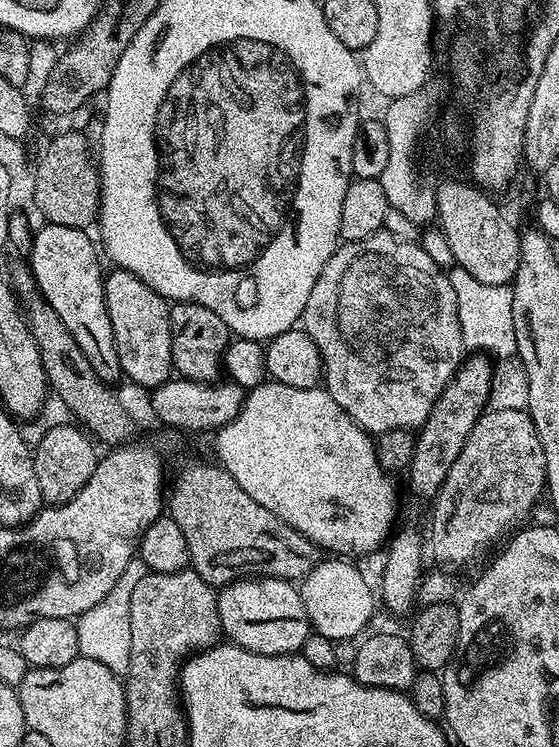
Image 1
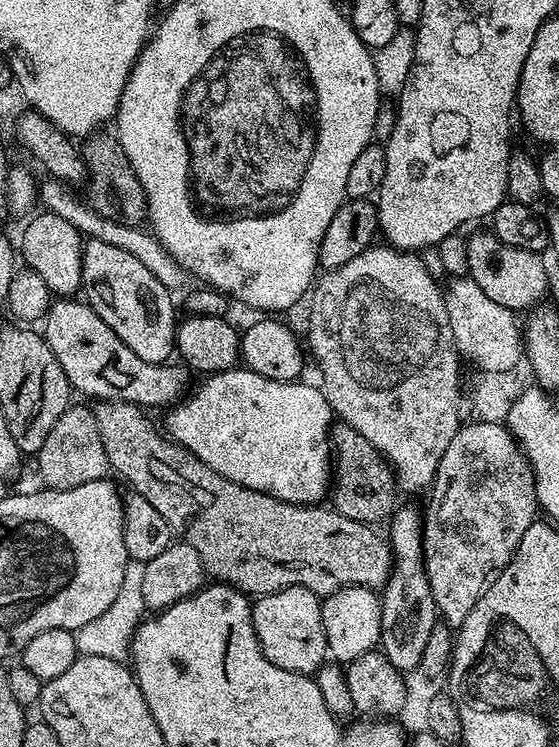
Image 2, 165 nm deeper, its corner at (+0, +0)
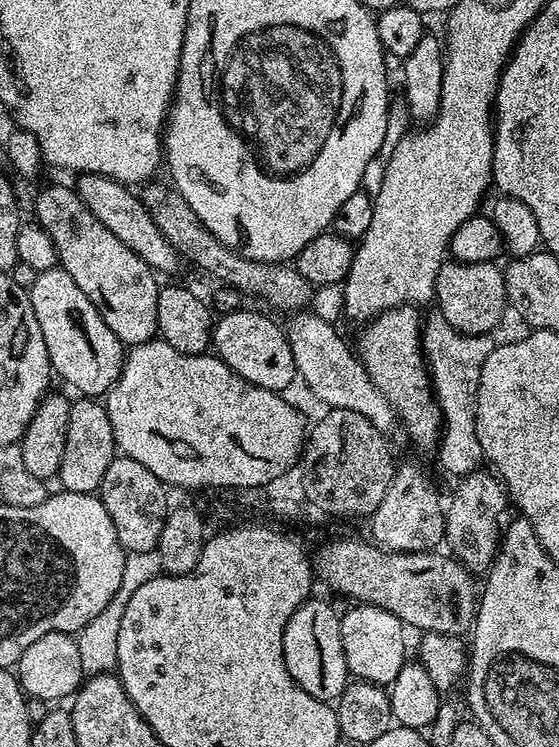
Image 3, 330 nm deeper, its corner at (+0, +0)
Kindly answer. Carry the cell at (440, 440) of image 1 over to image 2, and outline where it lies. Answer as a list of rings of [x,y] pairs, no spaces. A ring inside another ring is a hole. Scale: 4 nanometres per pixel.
[[[400,506],[392,513],[387,528],[386,539],[392,546],[392,572],[380,596],[379,647],[399,672],[411,674],[419,669],[430,630],[434,630],[438,622],[426,567],[426,525],[419,507]]]

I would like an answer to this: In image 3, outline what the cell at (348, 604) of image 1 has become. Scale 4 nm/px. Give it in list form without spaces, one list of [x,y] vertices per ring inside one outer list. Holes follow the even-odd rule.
[[[357,603],[348,613],[340,616],[342,650],[346,654],[346,666],[357,680],[390,686],[398,678],[398,670],[406,662],[404,656],[404,632],[406,625],[390,610],[382,610],[377,604]]]

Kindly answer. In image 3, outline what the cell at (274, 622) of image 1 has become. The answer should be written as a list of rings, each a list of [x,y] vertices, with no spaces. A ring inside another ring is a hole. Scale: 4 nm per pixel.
[[[309,598],[300,605],[298,610],[294,610],[292,617],[286,622],[286,630],[284,631],[284,665],[290,674],[290,678],[298,686],[302,686],[302,690],[306,690],[306,694],[310,694],[314,698],[323,700],[325,702],[335,702],[340,699],[344,693],[344,687],[350,683],[350,673],[346,666],[346,654],[342,650],[342,630],[340,629],[340,616],[335,612],[330,605],[324,600],[316,600],[317,598]]]

